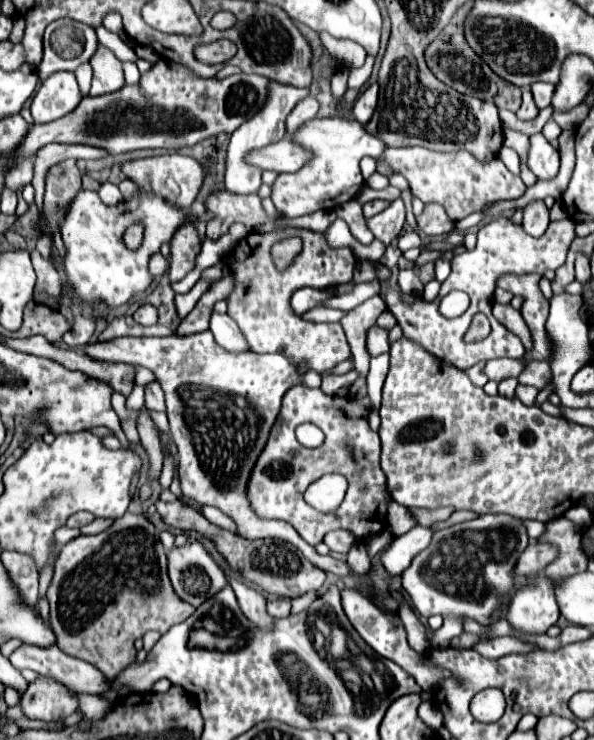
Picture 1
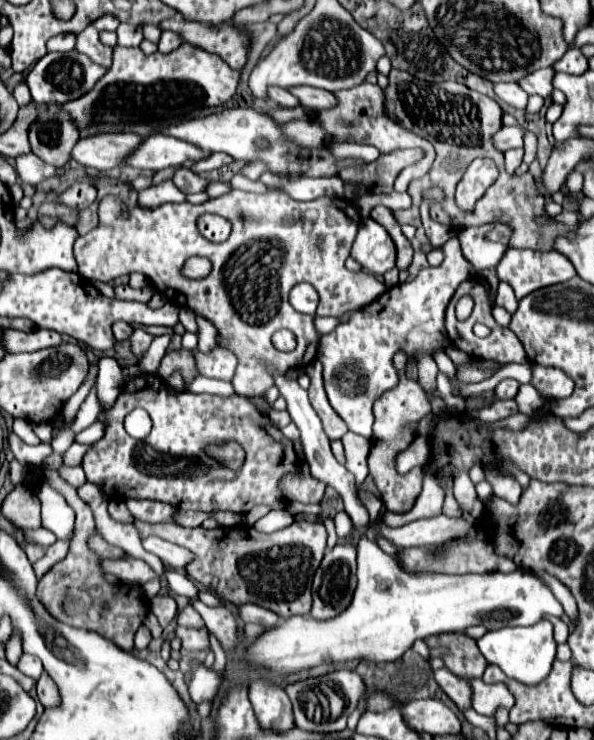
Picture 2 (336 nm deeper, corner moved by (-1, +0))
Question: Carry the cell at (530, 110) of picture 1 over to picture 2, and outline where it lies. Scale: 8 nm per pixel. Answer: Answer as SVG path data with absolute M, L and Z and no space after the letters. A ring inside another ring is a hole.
M502 126L498 134L494 134L494 148L500 152L512 150L512 148L522 148L522 130L520 128L506 128Z

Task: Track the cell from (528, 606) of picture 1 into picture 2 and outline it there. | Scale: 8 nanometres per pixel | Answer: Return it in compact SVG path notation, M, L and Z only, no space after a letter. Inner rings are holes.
M542 620L534 626L490 630L478 640L478 648L490 664L496 664L508 678L514 678L526 686L536 686L542 682L550 674L556 656L556 642L552 636L552 624L548 620Z

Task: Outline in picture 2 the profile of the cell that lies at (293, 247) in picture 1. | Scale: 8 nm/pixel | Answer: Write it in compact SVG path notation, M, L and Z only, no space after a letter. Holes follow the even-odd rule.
M450 238L448 242L442 244L442 252L444 252L444 260L440 266L428 266L424 270L418 272L418 276L414 280L408 280L404 284L392 286L388 288L380 298L376 298L374 302L366 304L366 308L356 310L354 314L350 314L346 320L342 320L330 334L320 338L318 344L318 360L322 362L324 370L324 388L328 394L328 400L332 404L332 408L336 410L336 414L348 424L348 428L360 436L370 438L372 436L372 404L386 392L392 390L394 386L398 386L398 370L392 364L392 356L396 352L404 352L408 362L418 362L418 354L428 354L434 356L434 352L446 348L450 344L450 340L446 338L446 326L444 326L444 314L446 314L446 306L450 302L450 298L454 296L456 288L466 280L466 278L474 278L476 270L474 266L462 256L460 252L460 242L458 238Z

